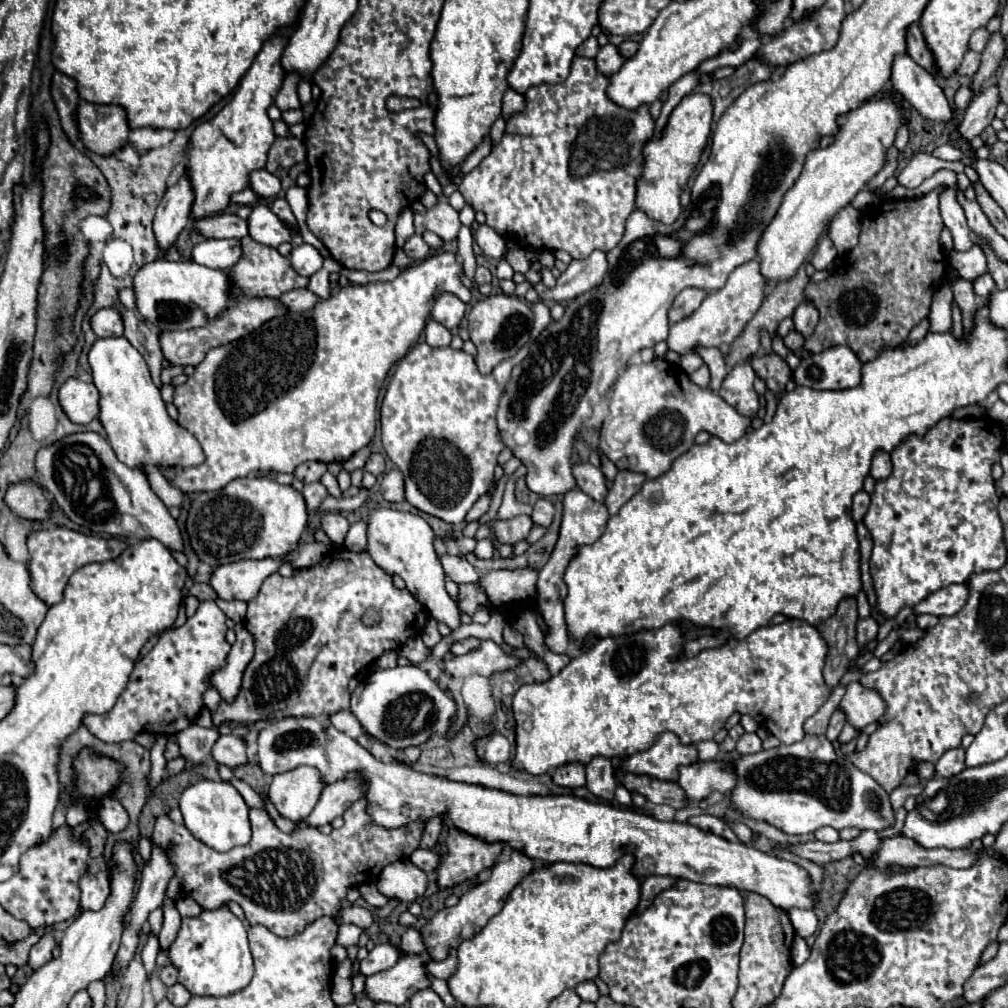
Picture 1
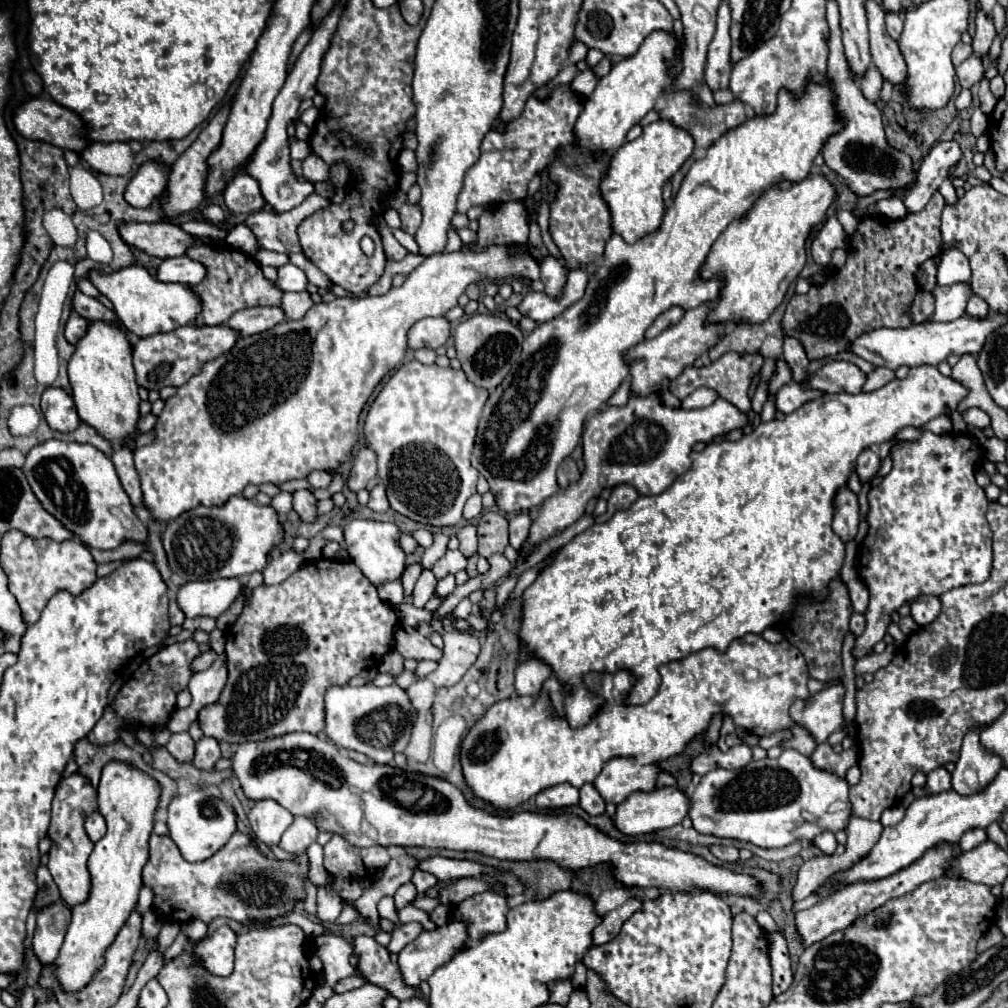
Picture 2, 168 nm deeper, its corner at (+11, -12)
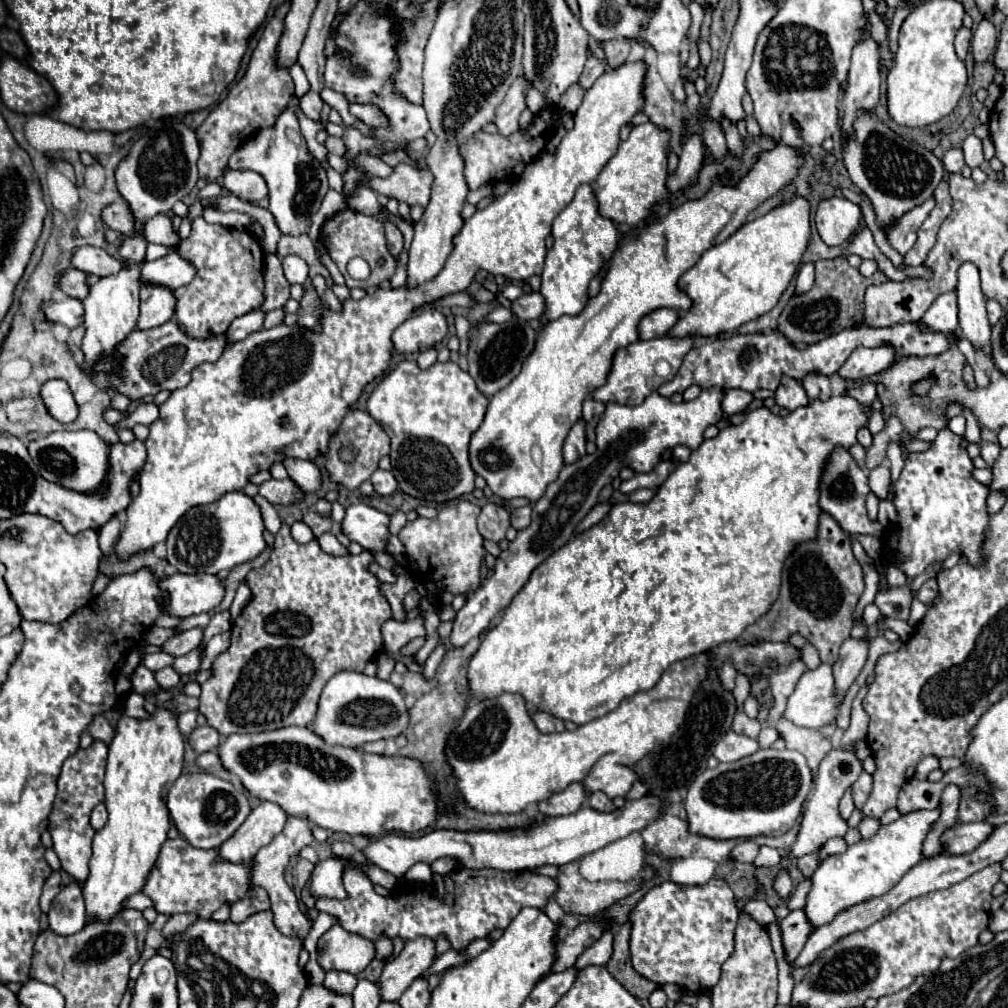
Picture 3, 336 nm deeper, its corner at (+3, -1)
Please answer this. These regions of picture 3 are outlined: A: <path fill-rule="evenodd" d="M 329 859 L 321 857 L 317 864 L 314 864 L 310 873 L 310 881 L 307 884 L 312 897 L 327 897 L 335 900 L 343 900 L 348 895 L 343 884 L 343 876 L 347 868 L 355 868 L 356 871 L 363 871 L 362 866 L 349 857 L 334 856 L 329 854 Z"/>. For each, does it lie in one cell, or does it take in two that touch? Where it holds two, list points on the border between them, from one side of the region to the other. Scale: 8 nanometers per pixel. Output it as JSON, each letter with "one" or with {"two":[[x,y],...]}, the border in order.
{"A":"one"}

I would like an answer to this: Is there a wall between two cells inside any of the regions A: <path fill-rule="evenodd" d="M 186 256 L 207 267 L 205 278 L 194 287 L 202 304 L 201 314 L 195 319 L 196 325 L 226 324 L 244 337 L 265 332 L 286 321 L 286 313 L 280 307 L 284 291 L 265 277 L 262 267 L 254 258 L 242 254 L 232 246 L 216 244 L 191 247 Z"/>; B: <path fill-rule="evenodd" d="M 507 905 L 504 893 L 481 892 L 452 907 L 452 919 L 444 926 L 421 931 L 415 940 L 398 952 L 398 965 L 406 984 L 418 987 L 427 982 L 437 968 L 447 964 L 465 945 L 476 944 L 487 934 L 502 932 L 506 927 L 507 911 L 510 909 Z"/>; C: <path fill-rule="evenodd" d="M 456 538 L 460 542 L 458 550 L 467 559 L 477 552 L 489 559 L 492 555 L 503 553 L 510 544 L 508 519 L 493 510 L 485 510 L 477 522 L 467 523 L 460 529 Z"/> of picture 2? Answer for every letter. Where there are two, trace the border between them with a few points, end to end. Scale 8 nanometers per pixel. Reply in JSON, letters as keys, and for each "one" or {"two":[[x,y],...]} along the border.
{"A":{"two":[[279,307],[247,307],[244,310],[237,311],[228,320],[228,324]]},"B":{"two":[[451,919],[462,919],[467,924],[467,941],[469,943]]},"C":{"two":[[475,522],[476,537],[478,551]]}}

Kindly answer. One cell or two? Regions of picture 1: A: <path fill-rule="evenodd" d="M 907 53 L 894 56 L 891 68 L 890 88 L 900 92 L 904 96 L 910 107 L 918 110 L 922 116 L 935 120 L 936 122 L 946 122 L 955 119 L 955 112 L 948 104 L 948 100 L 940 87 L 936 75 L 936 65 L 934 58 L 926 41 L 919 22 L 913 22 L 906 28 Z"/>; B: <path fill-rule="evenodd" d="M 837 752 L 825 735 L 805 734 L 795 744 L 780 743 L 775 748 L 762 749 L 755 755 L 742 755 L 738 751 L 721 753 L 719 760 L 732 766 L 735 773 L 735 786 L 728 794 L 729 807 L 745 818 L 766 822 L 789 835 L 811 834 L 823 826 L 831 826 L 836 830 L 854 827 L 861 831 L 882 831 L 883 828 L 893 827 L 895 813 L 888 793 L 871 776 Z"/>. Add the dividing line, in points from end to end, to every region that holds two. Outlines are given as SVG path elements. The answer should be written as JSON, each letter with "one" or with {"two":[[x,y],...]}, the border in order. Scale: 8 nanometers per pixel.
{"A":{"two":[[907,52],[920,65],[935,75]]},"B":"one"}

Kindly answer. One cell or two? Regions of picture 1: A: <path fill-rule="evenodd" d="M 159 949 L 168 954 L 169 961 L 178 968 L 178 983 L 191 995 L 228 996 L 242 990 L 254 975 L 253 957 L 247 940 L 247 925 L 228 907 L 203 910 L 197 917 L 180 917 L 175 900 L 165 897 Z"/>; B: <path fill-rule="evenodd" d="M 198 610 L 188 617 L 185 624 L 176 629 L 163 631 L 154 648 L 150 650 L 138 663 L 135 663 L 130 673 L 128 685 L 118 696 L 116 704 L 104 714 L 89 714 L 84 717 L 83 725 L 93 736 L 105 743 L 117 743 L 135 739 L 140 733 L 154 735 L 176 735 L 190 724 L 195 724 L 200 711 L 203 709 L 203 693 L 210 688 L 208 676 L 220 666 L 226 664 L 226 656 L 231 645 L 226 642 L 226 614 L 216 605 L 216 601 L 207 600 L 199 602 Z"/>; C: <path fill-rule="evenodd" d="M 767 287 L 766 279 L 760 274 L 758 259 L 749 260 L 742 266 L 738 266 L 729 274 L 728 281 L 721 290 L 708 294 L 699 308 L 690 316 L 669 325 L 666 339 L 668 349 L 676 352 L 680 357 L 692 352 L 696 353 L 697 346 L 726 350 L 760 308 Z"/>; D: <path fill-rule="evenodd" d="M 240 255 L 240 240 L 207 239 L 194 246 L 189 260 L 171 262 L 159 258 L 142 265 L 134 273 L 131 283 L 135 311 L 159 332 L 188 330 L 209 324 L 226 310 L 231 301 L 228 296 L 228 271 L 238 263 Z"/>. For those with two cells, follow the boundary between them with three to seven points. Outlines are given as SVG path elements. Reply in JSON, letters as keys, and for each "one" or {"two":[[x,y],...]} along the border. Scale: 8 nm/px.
{"A":{"two":[[183,918],[173,942],[169,946],[168,953]]},"B":"one","C":"one","D":{"two":[[190,259],[207,267],[227,271]]}}

